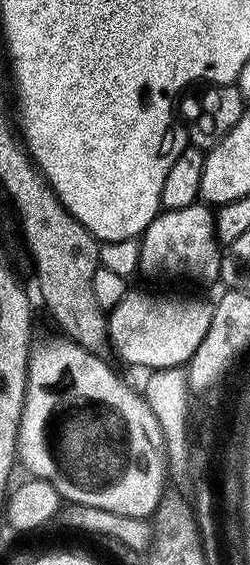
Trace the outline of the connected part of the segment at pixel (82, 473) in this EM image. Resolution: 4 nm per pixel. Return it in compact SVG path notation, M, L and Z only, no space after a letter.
M67 337L48 338L45 342L37 341L33 345L28 355L28 383L26 384L26 396L24 397L24 407L22 408L22 420L18 428L18 444L16 445L16 457L21 467L25 466L29 470L32 478L41 478L59 492L61 499L69 503L78 505L92 505L94 508L106 509L107 512L121 513L122 516L147 519L155 514L156 505L166 493L164 480L166 482L166 461L162 428L159 427L158 420L154 412L147 404L143 393L131 390L106 363L100 354L91 354L86 348L82 348L78 343L69 340Z

